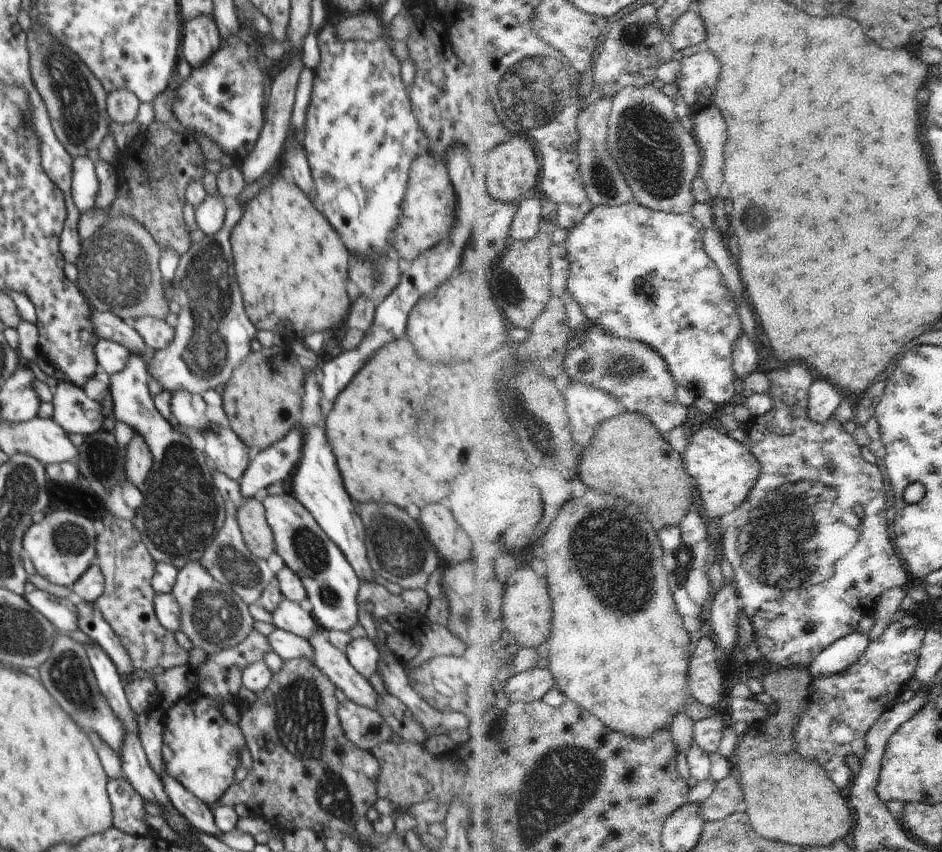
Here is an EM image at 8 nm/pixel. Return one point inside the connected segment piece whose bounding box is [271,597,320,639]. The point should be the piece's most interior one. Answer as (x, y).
(289, 615)

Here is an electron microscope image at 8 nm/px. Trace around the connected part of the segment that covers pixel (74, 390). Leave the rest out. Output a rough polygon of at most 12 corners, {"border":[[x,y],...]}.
{"border":[[59,382],[53,420],[66,433],[90,435],[103,426],[101,399]]}

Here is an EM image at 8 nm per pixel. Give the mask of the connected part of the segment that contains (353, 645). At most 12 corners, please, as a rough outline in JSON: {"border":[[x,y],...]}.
{"border":[[368,638],[352,640],[344,652],[363,678],[377,670],[379,650]]}

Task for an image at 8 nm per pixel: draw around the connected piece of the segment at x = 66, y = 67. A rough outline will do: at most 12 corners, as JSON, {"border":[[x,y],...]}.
{"border":[[38,21],[26,34],[32,83],[70,157],[109,130],[107,93]]}

